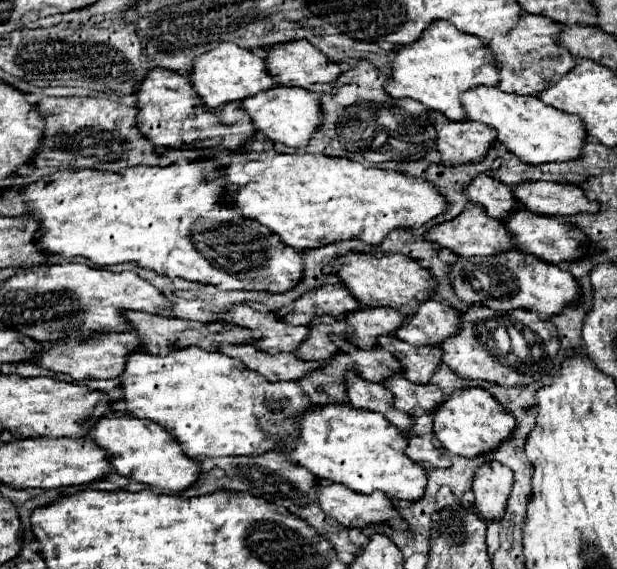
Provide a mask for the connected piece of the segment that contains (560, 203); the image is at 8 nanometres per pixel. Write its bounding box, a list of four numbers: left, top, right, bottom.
[514,181,600,215]

